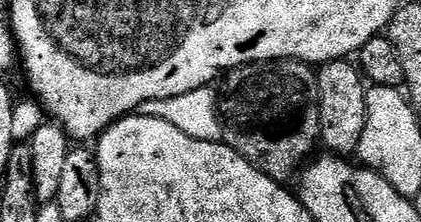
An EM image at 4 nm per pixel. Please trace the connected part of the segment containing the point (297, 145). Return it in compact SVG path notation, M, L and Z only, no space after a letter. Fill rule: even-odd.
M297 59L246 63L235 67L221 83L218 115L222 118L225 143L277 183L285 184L294 174L295 178L319 150L322 137L315 68Z

